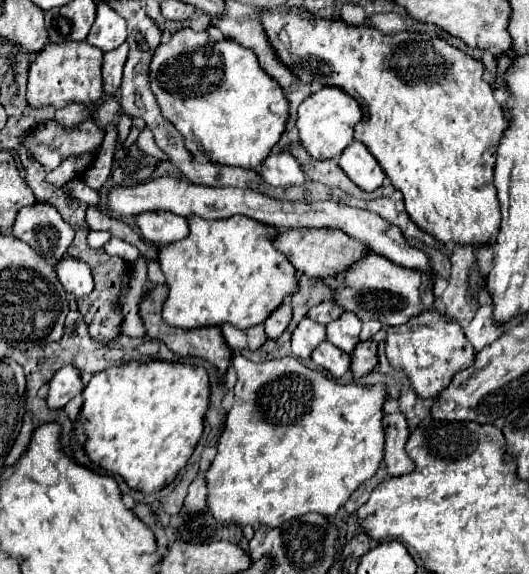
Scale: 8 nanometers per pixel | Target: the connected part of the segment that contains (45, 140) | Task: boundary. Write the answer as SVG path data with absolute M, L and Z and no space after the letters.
M42 121L30 137L22 137L22 145L30 149L30 155L36 157L46 171L52 171L70 155L78 157L88 151L92 153L100 147L102 139L104 131L100 131L92 121L86 121L76 129L64 129L56 125L56 121Z

